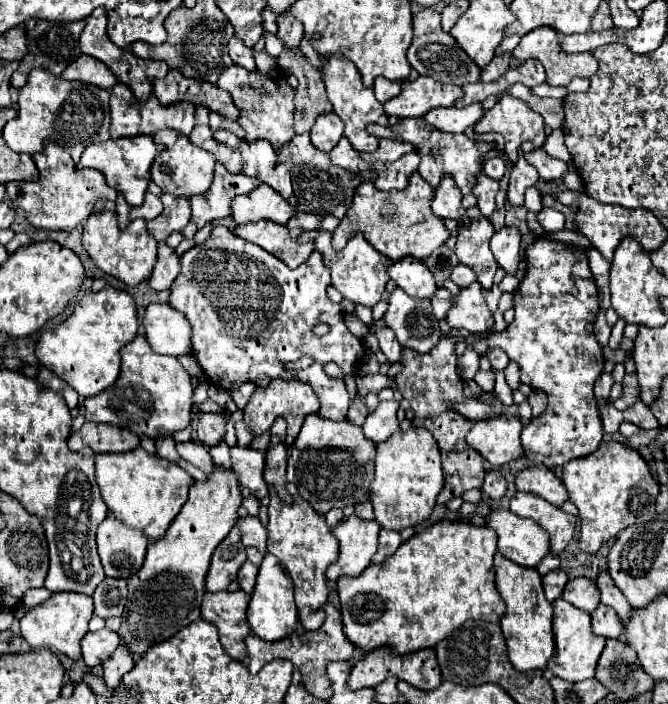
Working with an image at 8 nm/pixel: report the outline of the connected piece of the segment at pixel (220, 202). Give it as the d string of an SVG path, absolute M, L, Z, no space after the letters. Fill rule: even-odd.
M221 162L215 164L215 178L211 188L191 198L191 222L197 228L203 228L207 222L215 222L219 218L229 216L229 200L239 194L253 192L261 182L253 180L245 174L231 174L225 170Z

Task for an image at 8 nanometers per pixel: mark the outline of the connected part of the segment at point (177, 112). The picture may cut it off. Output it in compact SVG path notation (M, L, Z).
M115 84L111 90L111 138L123 138L123 136L139 136L139 134L149 134L153 136L159 130L171 128L177 130L185 136L191 134L195 126L195 108L193 104L171 104L163 106L159 100L151 94L147 102L139 102L129 86L125 84Z

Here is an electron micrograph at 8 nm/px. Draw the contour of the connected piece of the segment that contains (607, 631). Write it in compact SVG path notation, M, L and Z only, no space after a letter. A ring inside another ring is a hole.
M599 604L593 614L591 614L591 622L593 622L593 632L605 638L619 638L623 624L621 620L617 620L617 614L613 612L613 608Z

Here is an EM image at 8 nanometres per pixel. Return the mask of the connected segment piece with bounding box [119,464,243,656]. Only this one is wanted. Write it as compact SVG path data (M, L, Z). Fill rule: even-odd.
M217 464L205 482L195 480L189 488L189 498L169 526L167 536L149 544L145 564L127 580L129 602L121 616L123 624L119 636L137 656L199 618L211 554L239 518L237 510L243 502L239 486L235 472Z

